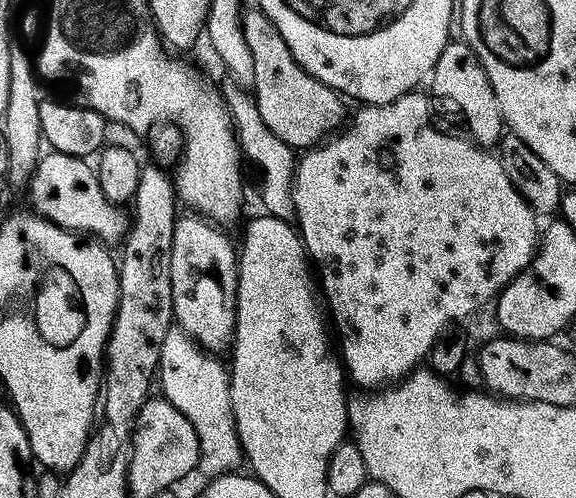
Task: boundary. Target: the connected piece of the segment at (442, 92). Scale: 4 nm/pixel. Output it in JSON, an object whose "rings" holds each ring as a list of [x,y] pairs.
{"rings":[[[450,40],[438,54],[438,62],[431,70],[431,95],[453,104],[460,111],[464,124],[468,127],[467,135],[481,146],[499,145],[506,132],[504,119],[500,116],[500,107],[494,98],[494,90],[490,86],[490,78],[486,78],[486,70],[482,62],[474,54],[474,50],[463,40]]]}

